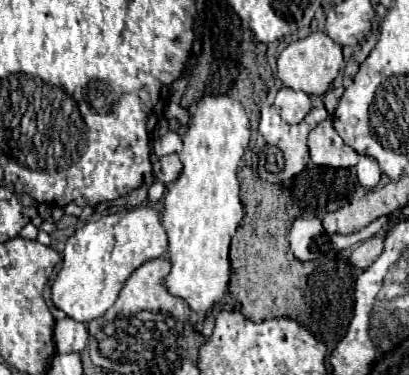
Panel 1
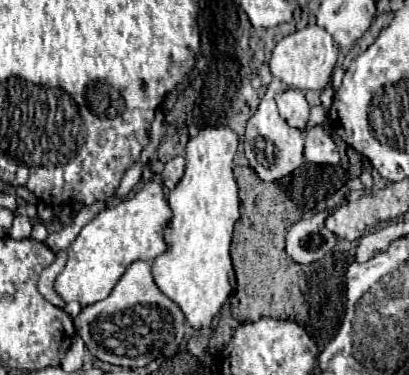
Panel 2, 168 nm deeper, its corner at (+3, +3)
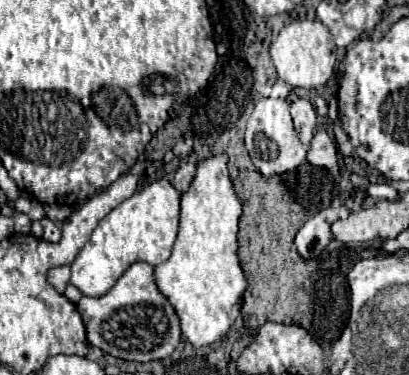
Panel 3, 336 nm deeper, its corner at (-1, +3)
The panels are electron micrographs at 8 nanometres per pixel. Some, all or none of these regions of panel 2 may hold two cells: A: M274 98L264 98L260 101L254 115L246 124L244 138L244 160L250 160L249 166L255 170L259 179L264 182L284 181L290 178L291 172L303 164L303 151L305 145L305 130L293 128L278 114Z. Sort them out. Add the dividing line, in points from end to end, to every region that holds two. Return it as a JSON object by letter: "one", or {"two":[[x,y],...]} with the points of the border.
{"A":"one"}

